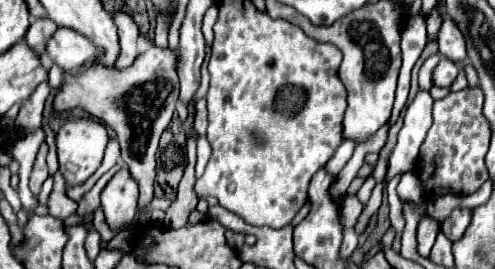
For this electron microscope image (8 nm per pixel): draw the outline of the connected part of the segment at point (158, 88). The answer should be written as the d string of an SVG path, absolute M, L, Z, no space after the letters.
M153 44L147 52L139 54L135 64L127 70L107 70L105 66L95 66L81 74L67 72L63 88L55 98L55 110L73 110L79 106L87 114L115 130L121 144L121 158L139 186L139 222L143 226L151 222L147 206L153 200L157 144L163 130L169 126L175 104L179 100L177 52L179 50L171 50L169 46L161 48Z

